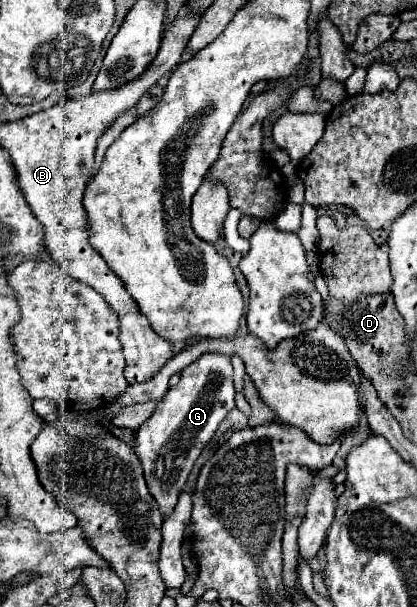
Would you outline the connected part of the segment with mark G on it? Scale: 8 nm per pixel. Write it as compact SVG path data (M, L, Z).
M206 353L182 369L178 385L166 391L166 395L156 403L154 413L140 425L134 443L136 457L144 467L146 485L164 515L174 511L194 461L202 453L204 445L212 439L220 421L236 407L234 395L230 357Z

